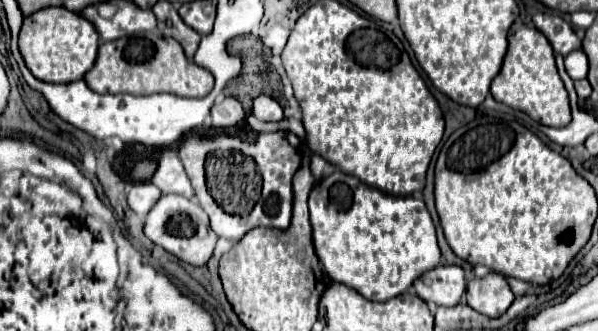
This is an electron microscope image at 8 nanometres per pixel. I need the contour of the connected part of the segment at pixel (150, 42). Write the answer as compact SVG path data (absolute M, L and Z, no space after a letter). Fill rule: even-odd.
M147 31L135 37L101 43L97 61L85 75L85 83L95 93L173 93L181 97L205 97L213 89L213 75L189 61L175 39L163 37L159 31Z

